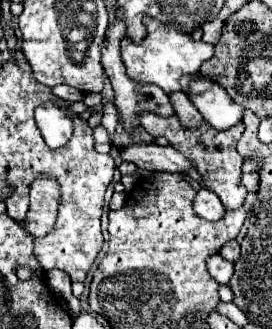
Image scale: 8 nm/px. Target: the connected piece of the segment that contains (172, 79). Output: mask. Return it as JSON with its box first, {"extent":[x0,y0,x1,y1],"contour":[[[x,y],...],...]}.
{"extent":[120,17,214,93],"contour":[[[144,17],[146,37],[140,43],[134,43],[130,37],[124,37],[120,43],[120,55],[128,69],[128,77],[140,83],[152,83],[162,87],[166,93],[180,91],[182,75],[196,75],[200,65],[214,55],[214,47],[204,41],[194,41],[190,35],[184,35],[176,29],[162,25],[158,19]]]}

